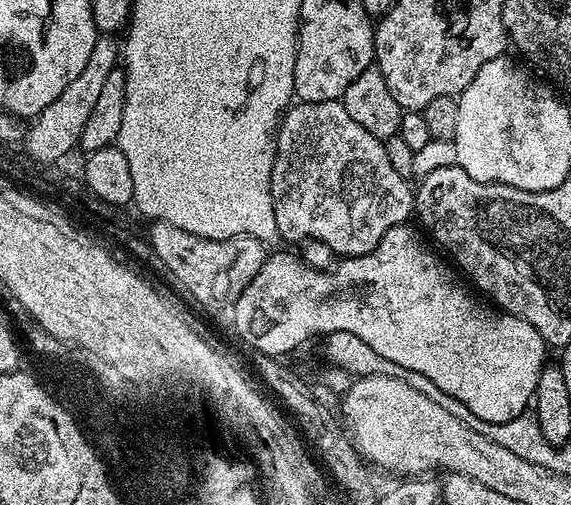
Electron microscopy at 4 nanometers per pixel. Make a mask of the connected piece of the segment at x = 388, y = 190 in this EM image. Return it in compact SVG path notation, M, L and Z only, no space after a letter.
M299 101L283 114L276 135L270 181L279 239L287 238L296 244L307 239L320 241L328 245L334 255L347 258L372 252L388 228L403 225L409 219L406 217L414 214L414 190L410 185L392 168L383 139L364 132L364 128L348 116L348 108L344 108L341 101Z

